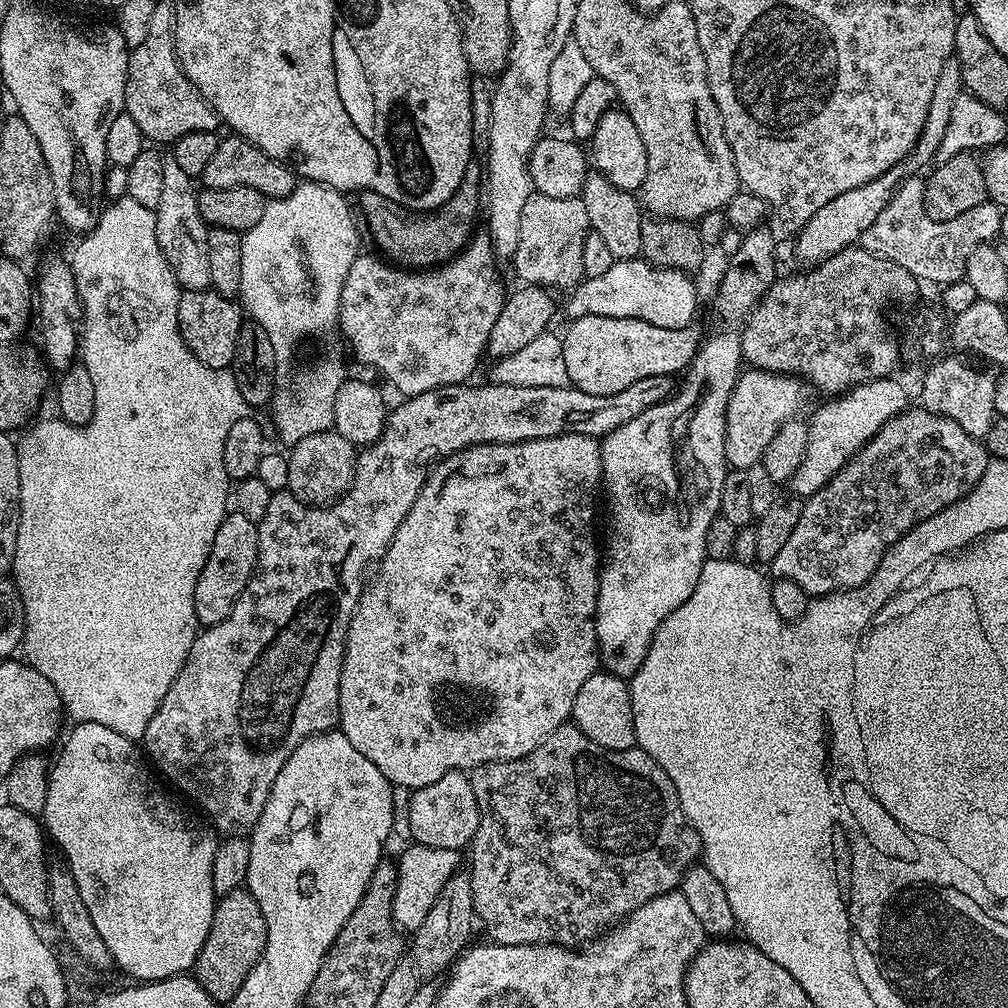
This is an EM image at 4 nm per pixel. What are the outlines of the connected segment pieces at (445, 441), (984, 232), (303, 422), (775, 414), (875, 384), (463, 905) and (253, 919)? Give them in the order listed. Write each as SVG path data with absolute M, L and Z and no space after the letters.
M671 376L641 378L638 382L626 386L626 390L618 390L618 394L586 394L571 386L555 388L554 386L510 386L495 382L476 383L451 384L450 386L442 386L438 390L426 390L426 394L401 399L399 401L401 404L396 409L393 407L389 411L388 420L384 423L384 429L379 438L367 445L357 455L356 476L352 480L352 485L348 487L348 491L339 500L327 506L309 506L296 499L287 490L272 494L270 507L266 510L266 518L258 521L258 558L250 582L234 602L230 614L226 614L226 618L222 622L207 625L197 635L194 646L190 646L190 654L186 658L182 670L178 670L178 678L174 678L170 690L166 690L166 698L162 698L162 706L158 706L154 718L150 718L150 726L146 726L146 734L142 741L143 751L146 753L147 759L154 765L155 771L173 789L181 788L190 799L197 800L208 811L209 817L207 816L207 819L217 833L247 833L252 825L258 822L258 818L262 814L262 806L266 806L266 798L274 786L274 778L278 778L278 770L282 770L282 766L286 766L286 758L290 758L290 754L294 754L294 750L306 738L316 736L320 732L331 732L339 725L342 662L344 661L344 647L348 641L348 627L352 621L352 615L356 612L360 595L365 590L366 577L369 575L370 569L386 554L394 534L398 534L398 526L402 526L402 518L406 518L406 514L410 514L410 506L414 506L422 486L428 480L428 474L433 465L445 460L447 456L452 456L455 452L461 452L463 448L473 448L479 444L513 444L534 438L554 438L562 434L582 434L583 436L603 438L609 436L614 430L618 430L618 426L626 426L626 422L634 422L638 418L638 414L642 414L642 410L646 410L650 406L658 406L663 400L668 399L674 391L674 384L672 385L674 380Z
M914 175L900 183L894 198L890 198L890 206L886 206L886 210L878 214L878 219L867 228L866 234L860 236L858 244L870 254L902 266L902 270L916 277L917 281L929 280L937 286L953 284L964 279L966 258L970 258L970 252L979 244L992 244L999 237L1001 211L1000 205L985 202L974 206L974 210L966 210L966 214L958 214L958 218L953 220L930 218L930 214L926 214L924 205L924 180L919 175Z
M328 356L325 360L317 362L313 368L308 368L305 372L297 374L293 380L288 380L277 387L275 394L272 395L270 405L273 414L272 420L276 423L276 436L285 446L291 446L302 442L302 438L310 438L312 434L322 434L323 432L333 431L332 423L334 422L334 398L338 390L344 384L346 373L344 373L344 364L336 356Z
M754 367L741 371L726 406L726 458L729 469L747 470L763 461L766 446L770 446L774 434L778 434L786 421L801 415L804 391L804 381L795 376L764 372Z
M883 376L881 380L867 380L856 384L847 391L833 395L827 400L830 401L813 414L812 420L810 419L808 424L806 458L802 458L802 466L798 466L798 470L794 470L790 481L791 495L801 498L813 496L822 485L830 482L830 478L834 478L834 474L838 474L842 470L842 466L846 466L846 462L850 462L850 458L854 453L859 452L863 444L870 442L870 438L874 438L874 434L878 434L878 430L882 430L882 426L886 426L886 422L890 422L910 404L907 390L892 376Z
M461 870L446 882L442 894L438 894L438 902L430 906L430 914L422 921L422 926L410 940L410 959L416 963L421 977L436 978L439 972L447 973L458 957L469 947L468 939L472 936L474 925L474 898L472 897L472 877Z
M237 890L219 897L216 901L216 913L210 926L210 934L206 934L206 942L198 954L194 965L194 979L210 994L210 998L221 1002L227 1002L238 994L242 982L246 982L246 974L254 970L258 958L264 953L266 946L266 922L262 918L262 910L258 902L247 890Z

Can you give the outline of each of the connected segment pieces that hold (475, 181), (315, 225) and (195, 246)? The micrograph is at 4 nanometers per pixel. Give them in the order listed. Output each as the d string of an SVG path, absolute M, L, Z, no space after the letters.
M476 162L469 164L464 175L464 181L458 186L456 195L447 197L446 206L435 209L427 213L427 215L409 212L407 208L401 208L394 201L382 198L382 194L374 194L373 192L359 193L358 200L360 200L361 212L359 212L359 215L362 217L363 227L364 224L368 227L368 232L372 235L373 242L381 248L379 251L391 263L409 270L423 270L437 264L445 264L448 260L456 257L467 246L469 240L477 231L476 215L479 212L481 215L482 212L482 168L481 165L479 168L478 164Z
M312 180L297 183L289 196L268 200L262 210L262 218L240 237L242 250L242 286L238 297L243 311L270 338L270 346L276 355L277 365L284 366L292 360L292 351L299 340L307 336L320 336L337 327L340 319L340 299L346 274L361 255L360 236L356 233L358 220L348 209L345 193Z
M171 158L165 159L162 175L164 175L162 199L154 210L156 213L158 246L162 250L166 262L174 274L176 283L180 285L181 289L189 292L205 291L210 285L210 250L208 249L210 228L209 225L205 224L202 214L198 210L198 188L192 185L195 184L194 178L190 174L186 174L186 170L182 170L182 166L178 166L178 162Z

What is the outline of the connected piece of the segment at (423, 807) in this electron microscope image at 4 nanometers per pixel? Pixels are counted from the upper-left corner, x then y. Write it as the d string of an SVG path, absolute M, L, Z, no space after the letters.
M461 770L442 774L438 782L430 782L430 786L415 789L406 819L412 831L411 839L417 844L457 850L463 849L463 844L464 847L471 845L472 835L478 830L480 811L469 773Z

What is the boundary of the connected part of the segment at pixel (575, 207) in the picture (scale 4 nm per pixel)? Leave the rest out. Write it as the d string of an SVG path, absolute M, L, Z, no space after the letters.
M533 191L532 196L526 198L526 206L522 210L522 227L521 233L518 234L518 250L512 256L510 261L511 267L516 267L516 272L521 276L521 281L523 281L524 284L539 284L540 287L549 290L557 290L556 288L568 288L568 290L575 289L576 285L579 284L581 280L585 279L585 274L582 270L582 250L583 243L586 242L589 231L588 219L586 218L586 206L579 196L571 196L570 198L550 198L549 196L543 196L541 192Z

